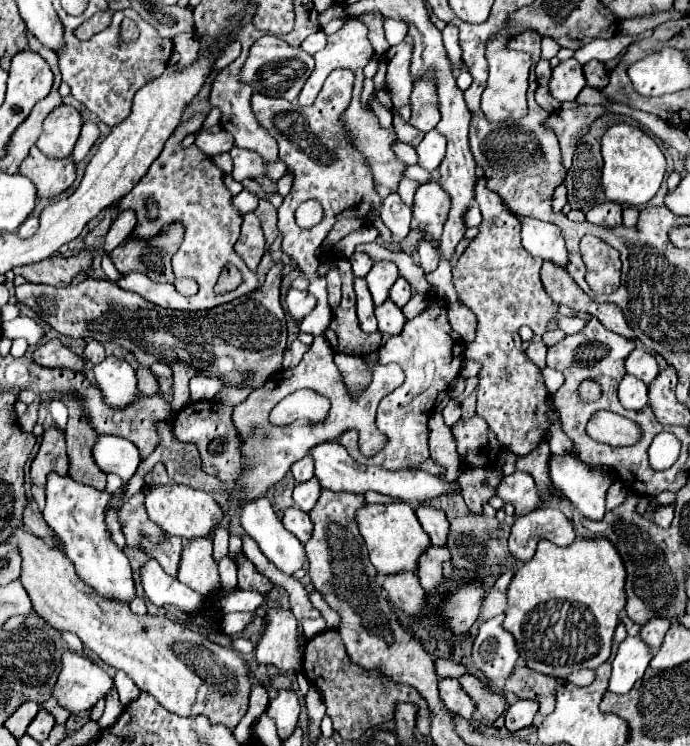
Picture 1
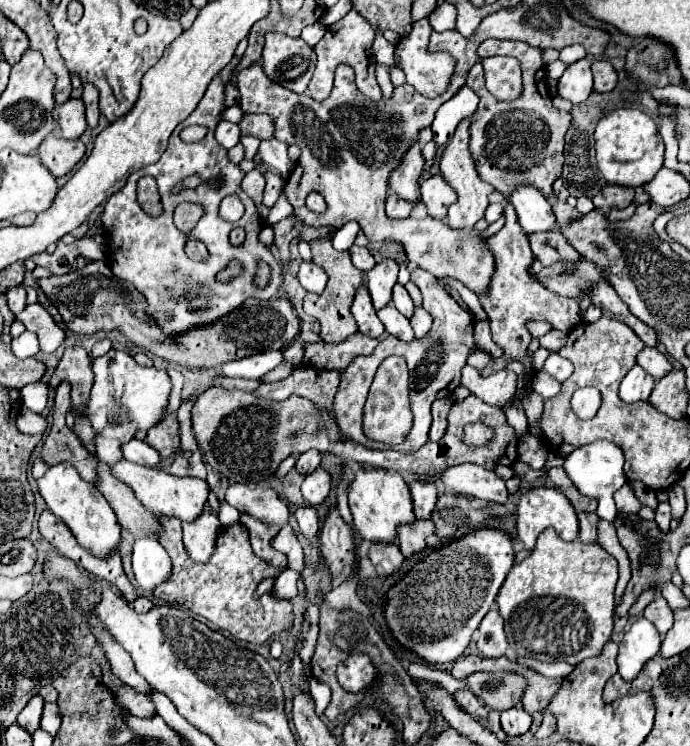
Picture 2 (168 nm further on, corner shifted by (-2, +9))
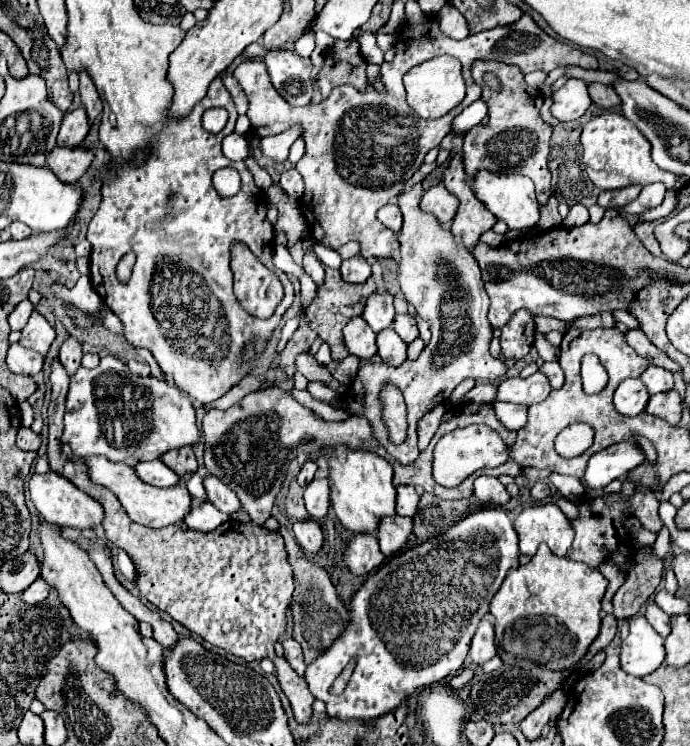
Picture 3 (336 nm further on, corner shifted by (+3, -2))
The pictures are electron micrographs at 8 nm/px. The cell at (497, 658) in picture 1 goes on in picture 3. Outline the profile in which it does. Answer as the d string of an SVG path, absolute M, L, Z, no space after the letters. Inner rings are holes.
M485 616L471 640L469 656L477 666L481 666L487 660L491 660L495 654L497 654L497 648L495 648L495 638L493 638L493 622L489 616Z

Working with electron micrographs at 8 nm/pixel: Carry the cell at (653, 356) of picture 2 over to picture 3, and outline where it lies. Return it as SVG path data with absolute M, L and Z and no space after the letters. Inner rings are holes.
M649 366L643 374L641 374L643 384L647 386L649 394L659 394L659 392L667 392L673 388L673 374L669 370L663 370L659 366Z

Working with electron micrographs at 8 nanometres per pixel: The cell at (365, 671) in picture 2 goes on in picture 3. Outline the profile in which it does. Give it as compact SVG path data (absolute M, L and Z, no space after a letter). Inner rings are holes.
M483 508L459 524L449 528L445 534L417 544L403 554L387 560L377 574L373 574L351 600L351 622L345 628L339 642L335 642L323 656L307 666L305 680L315 698L327 704L327 714L347 720L369 720L397 708L407 696L411 696L419 686L439 682L447 676L457 674L469 652L469 642L481 622L489 612L489 602L503 584L507 572L519 566L517 532L503 508ZM349 660L357 660L355 670L349 678L347 688L339 696L331 696L329 688Z

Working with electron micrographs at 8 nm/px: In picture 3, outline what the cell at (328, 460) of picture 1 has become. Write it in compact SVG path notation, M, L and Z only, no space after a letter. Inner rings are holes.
M493 476L475 478L475 496L483 506L505 506L511 500L505 486Z

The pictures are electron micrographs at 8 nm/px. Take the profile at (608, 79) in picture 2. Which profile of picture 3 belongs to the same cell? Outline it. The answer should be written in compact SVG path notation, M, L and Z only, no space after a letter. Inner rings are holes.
M599 82L589 84L589 96L591 96L593 104L597 104L599 108L615 108L621 104L615 88L599 84Z

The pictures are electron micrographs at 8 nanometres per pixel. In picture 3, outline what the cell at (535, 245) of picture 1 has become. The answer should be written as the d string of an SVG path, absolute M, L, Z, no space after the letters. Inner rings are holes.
M479 172L473 182L475 196L491 210L497 220L503 220L511 230L527 230L537 226L541 216L541 206L535 198L535 186L525 176L495 176L491 172Z

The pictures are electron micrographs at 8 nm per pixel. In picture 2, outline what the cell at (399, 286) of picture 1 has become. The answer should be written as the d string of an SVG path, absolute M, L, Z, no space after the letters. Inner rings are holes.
M396 285L396 287L394 287L392 303L394 303L394 307L396 307L404 317L408 317L408 319L412 317L412 313L414 313L414 303L412 303L408 291L406 291L402 285Z

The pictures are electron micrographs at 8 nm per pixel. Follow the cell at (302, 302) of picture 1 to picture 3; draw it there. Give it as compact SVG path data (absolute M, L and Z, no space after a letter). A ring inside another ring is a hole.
M307 252L307 254L305 254L305 258L303 258L303 270L313 278L313 282L317 284L317 288L323 286L325 272L323 272L323 268L321 268L319 258L317 258L313 252Z

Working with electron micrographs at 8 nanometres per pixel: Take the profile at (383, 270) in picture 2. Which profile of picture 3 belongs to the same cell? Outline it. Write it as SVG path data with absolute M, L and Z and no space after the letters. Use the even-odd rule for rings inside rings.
M375 290L367 298L367 306L365 306L363 318L373 328L373 332L381 332L383 328L389 328L393 318L395 318L393 296L387 290Z

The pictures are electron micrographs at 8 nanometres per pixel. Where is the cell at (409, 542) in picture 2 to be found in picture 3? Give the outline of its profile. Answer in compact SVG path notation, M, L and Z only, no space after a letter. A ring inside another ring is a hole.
M403 516L383 518L383 524L379 526L381 552L387 558L399 554L411 534L413 534L413 518L403 518Z

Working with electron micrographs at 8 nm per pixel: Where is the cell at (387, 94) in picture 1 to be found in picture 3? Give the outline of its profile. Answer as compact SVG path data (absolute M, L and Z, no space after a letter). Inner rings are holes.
M442 55L439 58L431 58L419 66L413 66L405 76L407 104L421 116L421 118L439 118L447 114L451 108L455 108L465 94L465 84L461 76L461 64L455 58Z

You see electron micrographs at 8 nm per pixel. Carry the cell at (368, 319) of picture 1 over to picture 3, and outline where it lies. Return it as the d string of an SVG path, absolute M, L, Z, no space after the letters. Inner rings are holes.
M363 316L351 318L349 324L343 328L343 334L345 334L345 346L347 346L349 354L353 354L357 358L371 358L377 354L375 332L363 320Z

